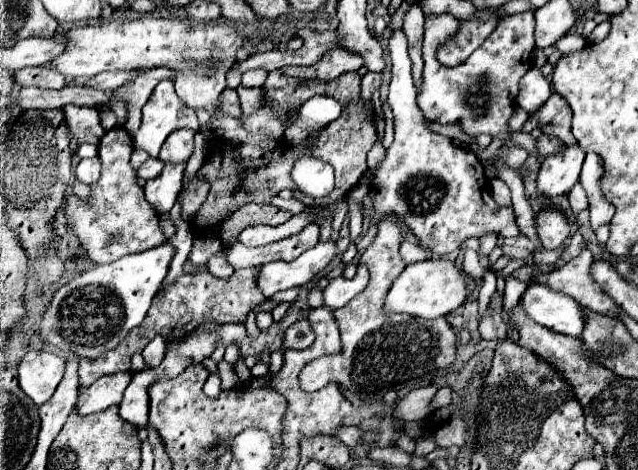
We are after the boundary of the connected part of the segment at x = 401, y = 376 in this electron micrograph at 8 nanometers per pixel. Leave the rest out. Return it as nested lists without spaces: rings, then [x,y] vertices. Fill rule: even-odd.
[[[381,219],[377,235],[363,251],[359,263],[369,269],[369,285],[355,295],[345,307],[333,311],[341,331],[341,353],[323,355],[313,359],[299,373],[303,391],[319,391],[327,383],[339,383],[355,393],[373,393],[379,389],[397,387],[413,377],[447,367],[455,359],[455,333],[445,319],[415,319],[409,315],[391,315],[383,309],[385,295],[405,269],[405,261],[399,257],[399,245],[403,243],[403,225],[397,219]]]

